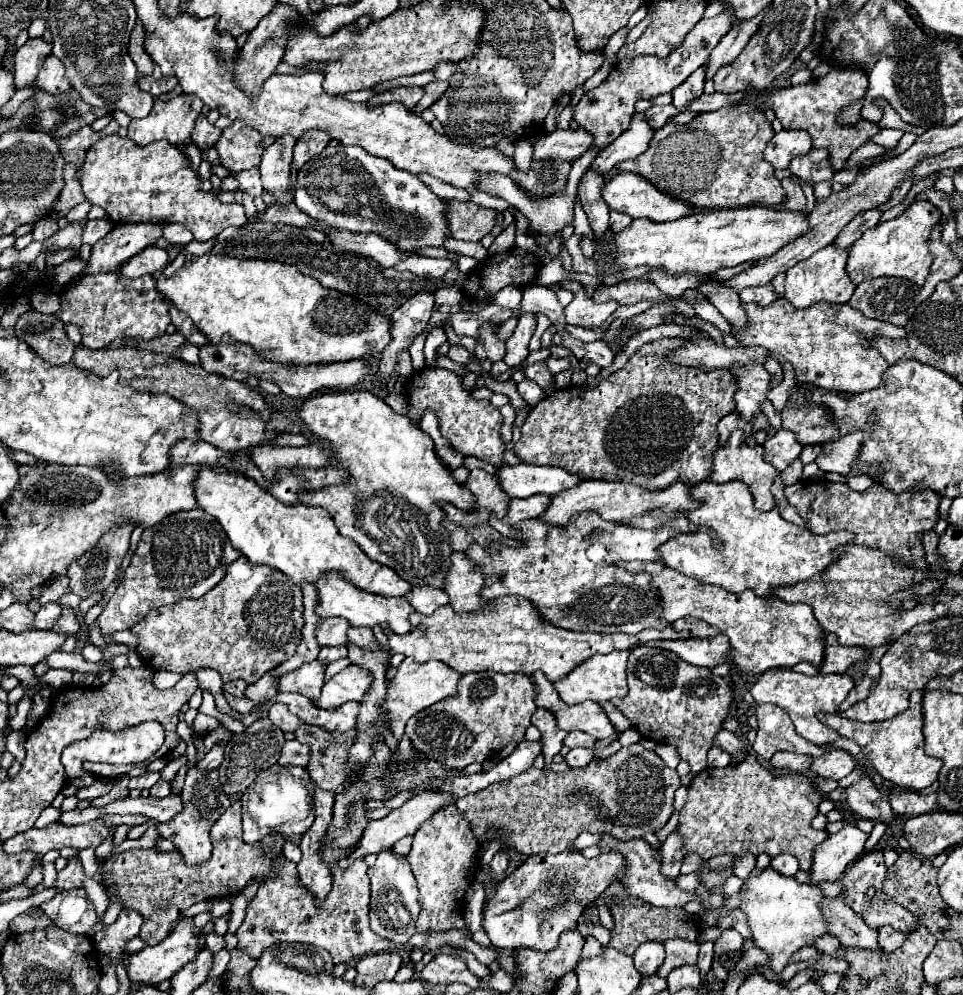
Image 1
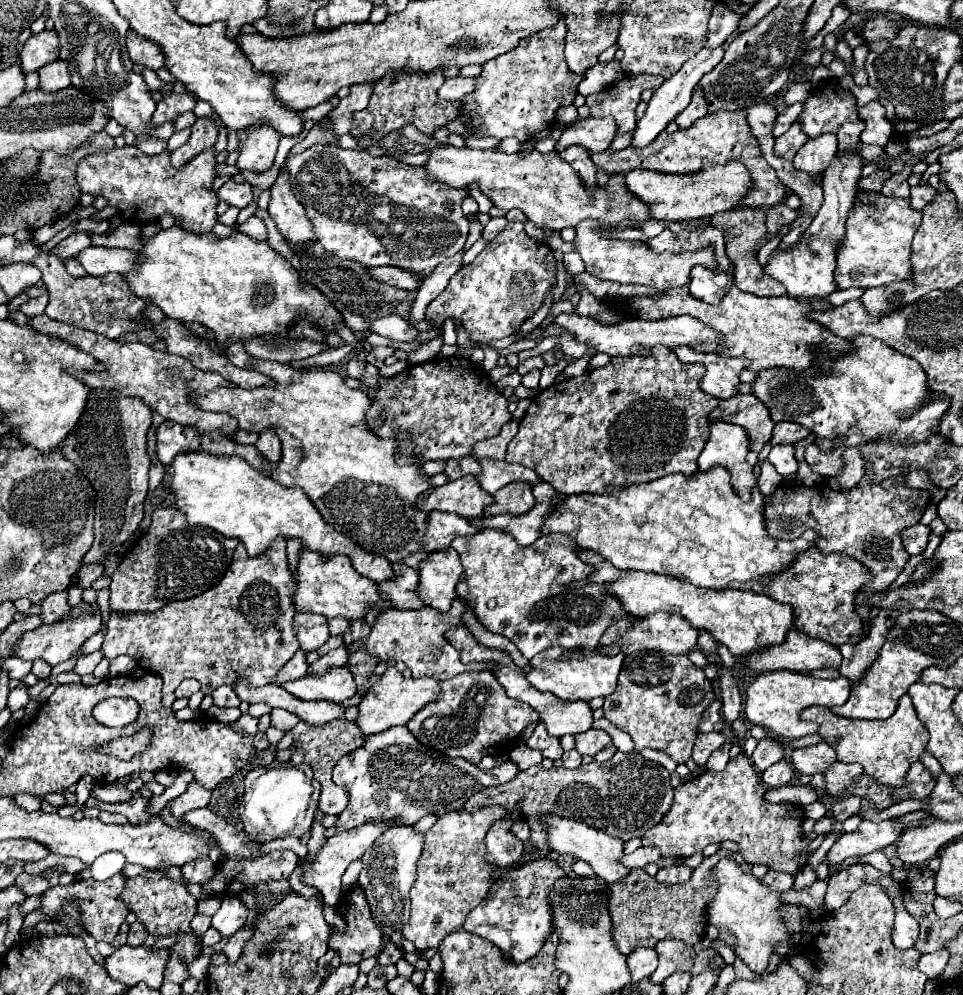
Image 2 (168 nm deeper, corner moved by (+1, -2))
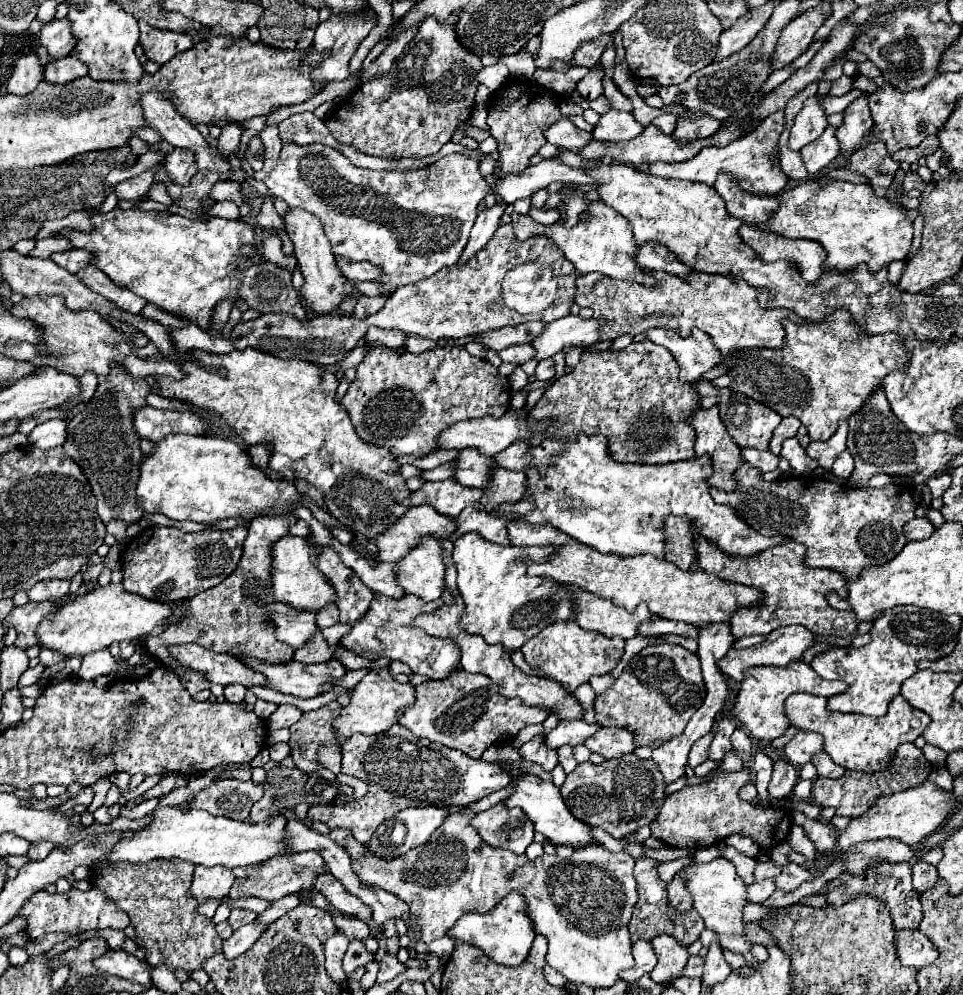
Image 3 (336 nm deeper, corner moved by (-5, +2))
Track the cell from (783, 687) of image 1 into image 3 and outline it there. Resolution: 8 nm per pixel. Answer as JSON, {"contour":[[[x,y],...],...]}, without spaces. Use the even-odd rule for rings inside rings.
{"contour":[[[794,660],[794,664],[788,666],[752,666],[744,672],[744,680],[740,682],[740,690],[732,708],[732,716],[738,720],[738,724],[752,734],[760,742],[770,742],[784,734],[784,730],[790,726],[786,720],[786,714],[782,712],[784,700],[794,692],[808,692],[818,696],[834,696],[846,690],[846,684],[840,680],[824,680],[820,678],[806,662]]]}

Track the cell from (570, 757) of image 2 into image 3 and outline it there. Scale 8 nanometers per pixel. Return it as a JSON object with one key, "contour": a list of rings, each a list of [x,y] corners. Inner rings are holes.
{"contour":[[[570,746],[558,748],[558,764],[564,768],[566,774],[570,774],[578,766],[576,760],[574,760],[574,756],[572,756],[572,748]]]}

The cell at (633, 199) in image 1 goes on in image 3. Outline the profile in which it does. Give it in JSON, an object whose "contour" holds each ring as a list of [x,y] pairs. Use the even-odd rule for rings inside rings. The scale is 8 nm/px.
{"contour":[[[774,112],[766,120],[762,120],[762,124],[758,124],[758,128],[754,128],[752,132],[744,134],[742,138],[730,142],[728,146],[702,148],[700,154],[696,154],[694,158],[680,162],[680,164],[652,164],[650,174],[660,176],[660,178],[680,178],[680,180],[702,182],[702,184],[714,186],[718,172],[734,172],[742,190],[754,192],[758,196],[774,196],[774,194],[782,192],[790,180],[778,166],[774,166],[774,160],[778,158],[778,154],[776,154],[778,138],[784,128],[786,128],[784,112]]]}

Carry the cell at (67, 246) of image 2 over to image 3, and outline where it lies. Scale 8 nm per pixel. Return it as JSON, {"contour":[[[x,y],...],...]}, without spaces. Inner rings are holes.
{"contour":[[[50,236],[50,238],[44,238],[44,240],[36,240],[36,246],[34,250],[30,252],[30,256],[38,256],[38,258],[48,258],[50,254],[58,252],[58,250],[68,250],[70,248],[70,242],[66,238],[60,238],[60,236]]]}

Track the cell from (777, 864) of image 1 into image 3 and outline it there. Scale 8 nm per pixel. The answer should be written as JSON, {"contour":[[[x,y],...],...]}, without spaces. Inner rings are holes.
{"contour":[[[762,880],[762,882],[754,882],[748,886],[748,900],[750,902],[764,902],[772,892],[774,892],[774,882],[772,880]]]}

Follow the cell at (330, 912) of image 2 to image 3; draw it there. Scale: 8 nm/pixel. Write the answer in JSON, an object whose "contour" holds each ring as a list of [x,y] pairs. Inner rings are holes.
{"contour":[[[357,939],[352,940],[342,963],[347,979],[356,968],[372,961],[374,961],[374,955],[366,950],[364,944]]]}

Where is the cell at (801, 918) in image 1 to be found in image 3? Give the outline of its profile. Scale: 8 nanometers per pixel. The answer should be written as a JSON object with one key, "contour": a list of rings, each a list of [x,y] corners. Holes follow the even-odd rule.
{"contour":[[[716,858],[708,864],[690,864],[688,868],[684,868],[684,882],[686,882],[686,888],[690,890],[692,894],[692,904],[694,904],[694,910],[702,916],[704,924],[708,930],[714,930],[718,934],[718,940],[720,940],[720,946],[724,950],[730,950],[730,952],[738,952],[746,958],[748,966],[754,966],[754,958],[750,954],[750,944],[746,942],[744,934],[742,934],[742,906],[748,902],[746,900],[746,886],[744,882],[740,880],[740,876],[736,874],[736,868],[730,860],[726,858]]]}

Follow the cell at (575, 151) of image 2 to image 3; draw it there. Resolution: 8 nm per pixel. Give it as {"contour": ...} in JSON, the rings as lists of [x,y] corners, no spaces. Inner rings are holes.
{"contour":[[[570,120],[552,122],[548,128],[544,128],[544,136],[550,144],[554,144],[558,148],[572,150],[572,152],[578,152],[580,148],[584,148],[592,140],[592,134],[582,132]]]}

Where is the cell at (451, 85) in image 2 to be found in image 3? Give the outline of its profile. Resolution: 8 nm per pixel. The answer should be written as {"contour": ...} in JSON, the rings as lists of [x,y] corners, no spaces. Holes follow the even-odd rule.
{"contour":[[[500,62],[496,66],[482,68],[482,72],[478,74],[478,82],[488,86],[492,92],[498,92],[508,78],[510,78],[510,70],[506,64],[500,64]]]}

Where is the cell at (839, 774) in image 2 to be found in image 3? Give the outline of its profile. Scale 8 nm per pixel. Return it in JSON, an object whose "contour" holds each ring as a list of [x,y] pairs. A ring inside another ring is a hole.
{"contour":[[[816,752],[816,754],[812,756],[812,764],[816,766],[818,776],[826,776],[826,778],[838,778],[838,776],[842,776],[844,770],[846,770],[846,768],[834,764],[834,762],[830,760],[830,756],[826,756],[826,752]]]}

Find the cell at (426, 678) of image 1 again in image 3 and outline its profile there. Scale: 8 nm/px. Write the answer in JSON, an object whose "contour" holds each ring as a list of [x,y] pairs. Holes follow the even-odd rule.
{"contour":[[[388,668],[372,670],[354,686],[354,690],[350,694],[350,702],[348,702],[348,706],[342,706],[340,714],[334,718],[332,730],[344,738],[350,738],[352,734],[372,736],[372,734],[386,732],[386,728],[396,724],[400,708],[404,708],[406,704],[412,704],[412,702],[414,702],[412,684],[398,684],[392,678],[392,674],[388,672]]]}

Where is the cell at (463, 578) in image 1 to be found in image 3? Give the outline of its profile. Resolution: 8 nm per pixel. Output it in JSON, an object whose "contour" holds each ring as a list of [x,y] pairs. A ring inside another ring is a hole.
{"contour":[[[422,536],[418,544],[398,560],[396,582],[422,600],[438,600],[444,586],[442,548],[436,538]]]}

